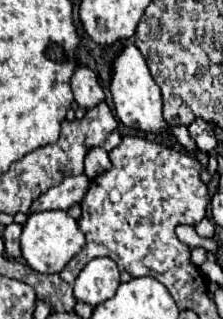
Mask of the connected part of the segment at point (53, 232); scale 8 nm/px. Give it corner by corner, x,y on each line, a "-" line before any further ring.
49,210
49,212
33,212
29,214
27,222
23,224
21,234
21,254
25,262
41,274
55,274
61,272
67,262
79,254
79,250
85,246
85,236
81,234
77,220
73,220
63,210

